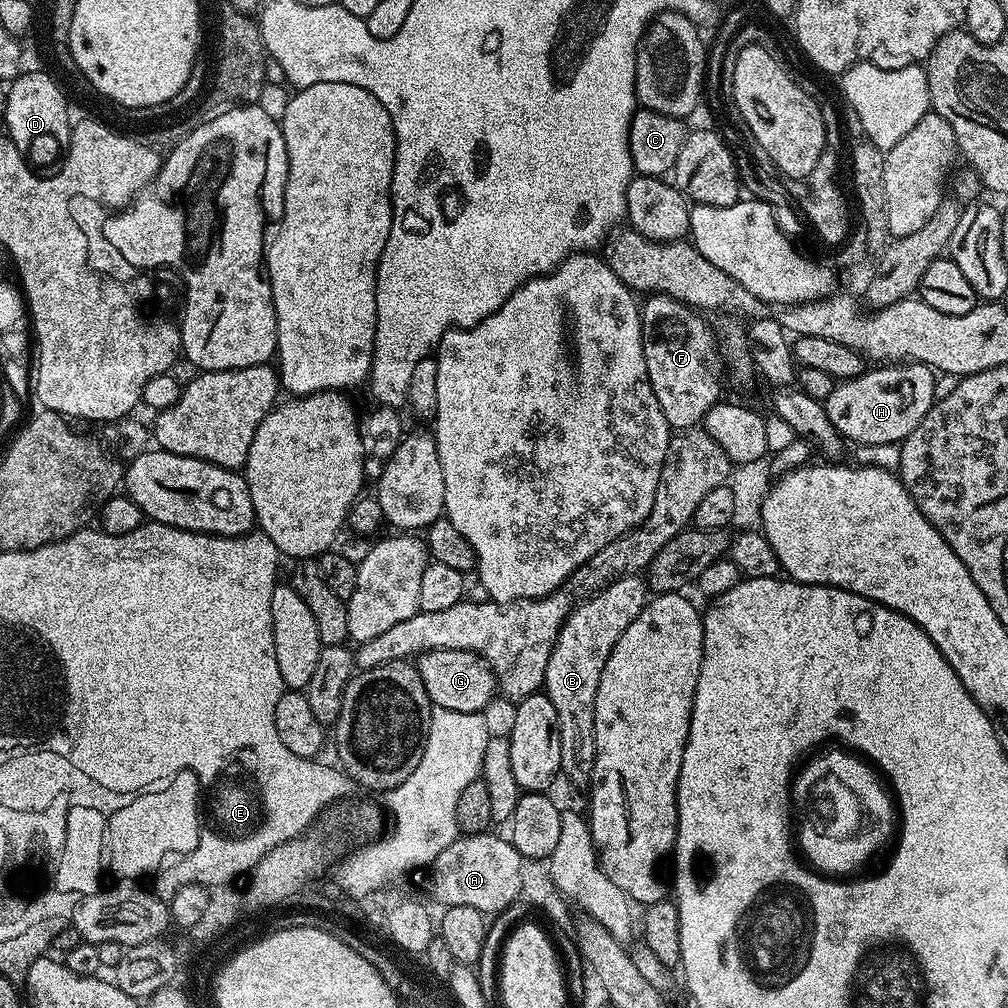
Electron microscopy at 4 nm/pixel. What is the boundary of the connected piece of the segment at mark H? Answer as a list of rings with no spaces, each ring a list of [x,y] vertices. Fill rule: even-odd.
[[[892,362],[887,366],[872,366],[860,376],[839,381],[822,401],[826,418],[834,422],[845,441],[853,445],[900,444],[926,418],[936,403],[937,373],[926,364]]]

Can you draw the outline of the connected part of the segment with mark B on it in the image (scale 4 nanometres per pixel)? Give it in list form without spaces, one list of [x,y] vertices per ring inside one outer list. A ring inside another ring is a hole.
[[[629,574],[613,580],[602,591],[579,603],[569,612],[552,648],[550,662],[546,662],[543,691],[558,710],[558,746],[562,749],[560,771],[572,784],[589,783],[596,757],[594,734],[594,702],[598,682],[606,666],[606,658],[614,650],[618,638],[638,618],[646,603],[646,584],[639,575]]]

